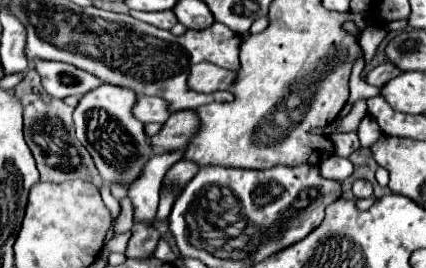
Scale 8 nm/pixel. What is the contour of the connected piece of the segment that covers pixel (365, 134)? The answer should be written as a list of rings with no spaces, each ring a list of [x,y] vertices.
[[[369,115],[359,123],[359,141],[361,141],[361,147],[371,147],[383,133],[379,133],[379,125],[375,125],[375,119],[371,119]]]

